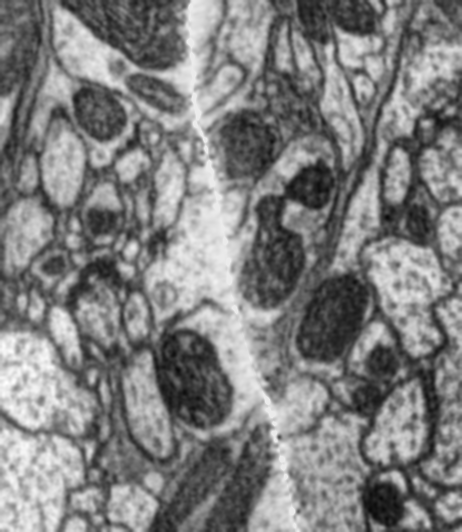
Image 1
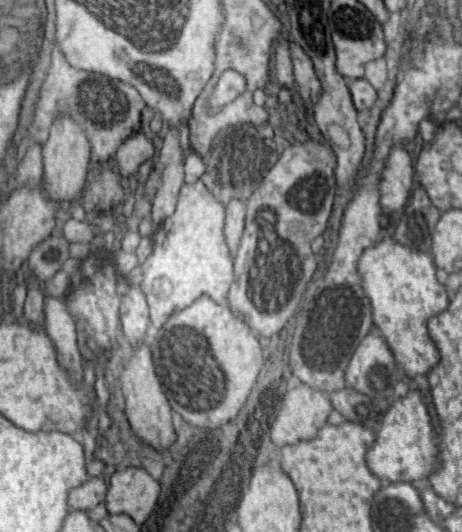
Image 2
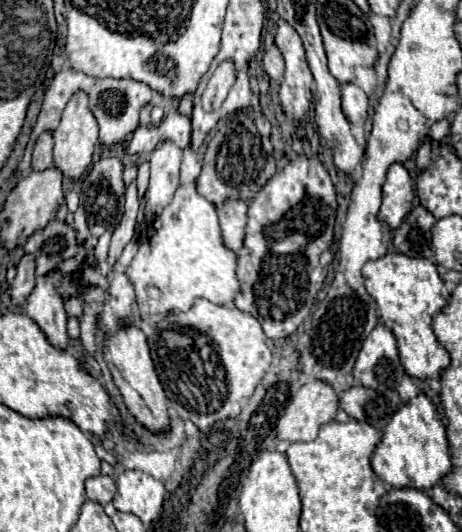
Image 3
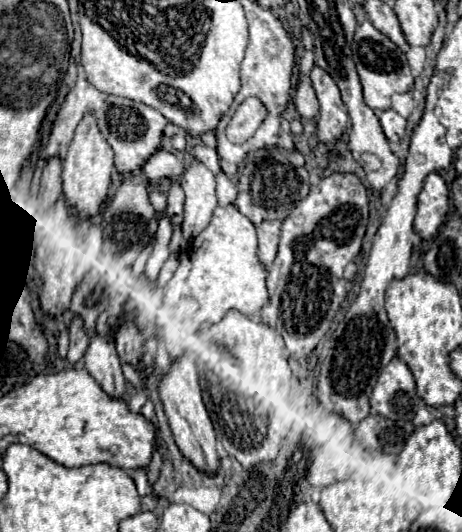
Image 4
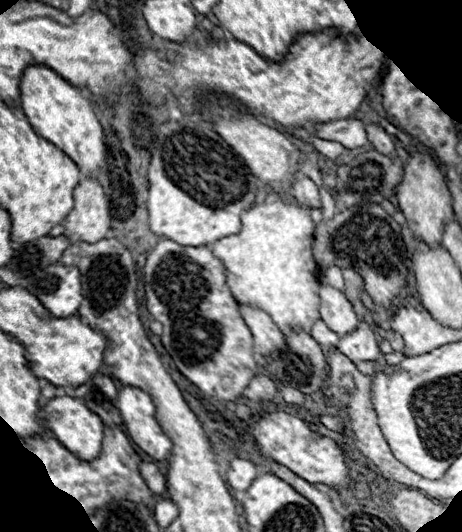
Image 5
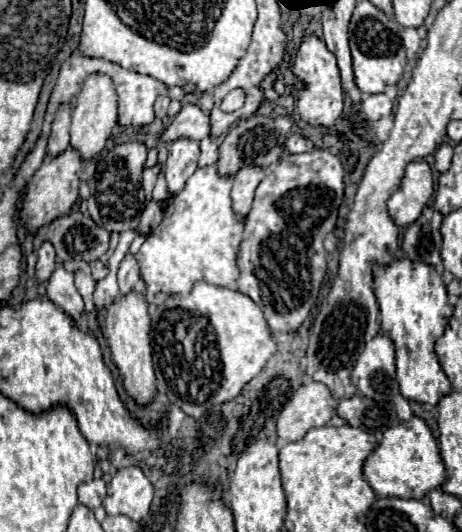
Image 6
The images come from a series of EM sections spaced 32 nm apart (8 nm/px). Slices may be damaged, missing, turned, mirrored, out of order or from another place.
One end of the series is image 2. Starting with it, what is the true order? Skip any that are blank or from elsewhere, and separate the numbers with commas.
2, 1, 4, 3, 6, 5

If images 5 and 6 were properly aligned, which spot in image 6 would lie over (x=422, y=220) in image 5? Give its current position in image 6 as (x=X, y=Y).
(x=71, y=169)

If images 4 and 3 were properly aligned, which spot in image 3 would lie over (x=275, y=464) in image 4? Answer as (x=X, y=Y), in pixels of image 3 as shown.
(x=237, y=422)

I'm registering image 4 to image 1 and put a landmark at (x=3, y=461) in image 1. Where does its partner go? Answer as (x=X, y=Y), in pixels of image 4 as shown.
(x=42, y=498)

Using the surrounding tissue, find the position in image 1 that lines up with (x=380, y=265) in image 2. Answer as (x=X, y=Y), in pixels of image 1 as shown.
(x=384, y=254)

